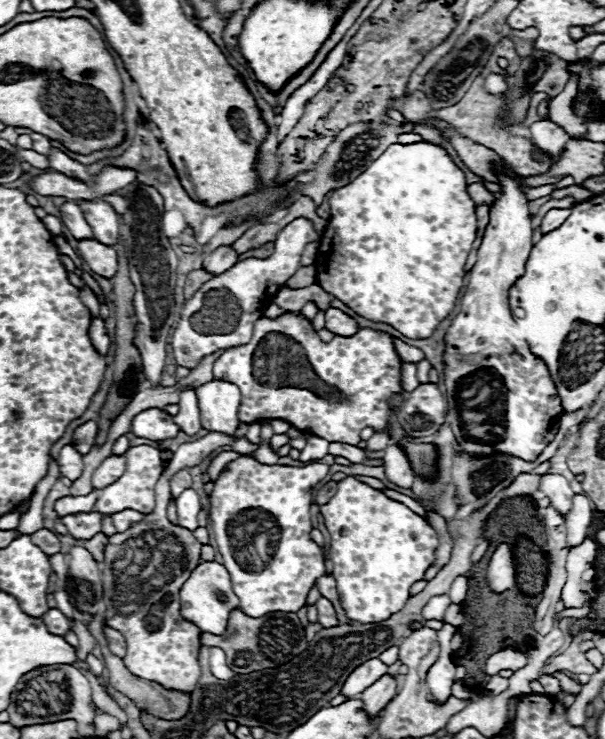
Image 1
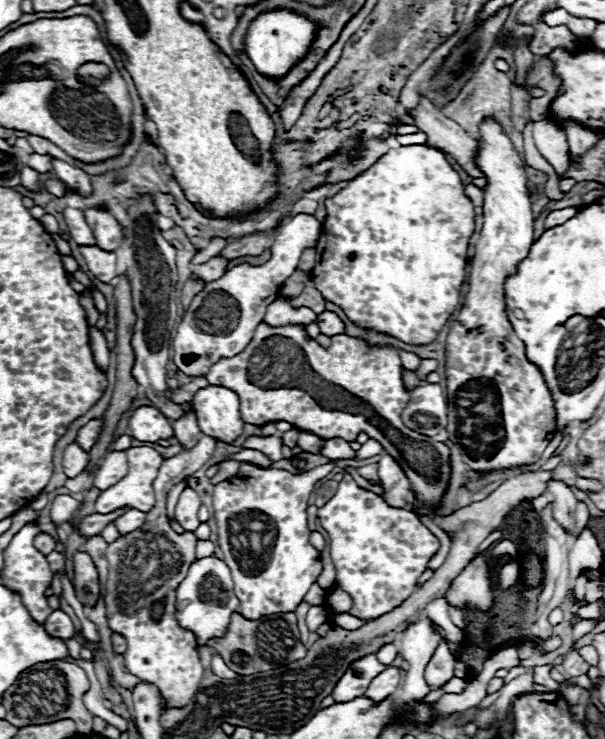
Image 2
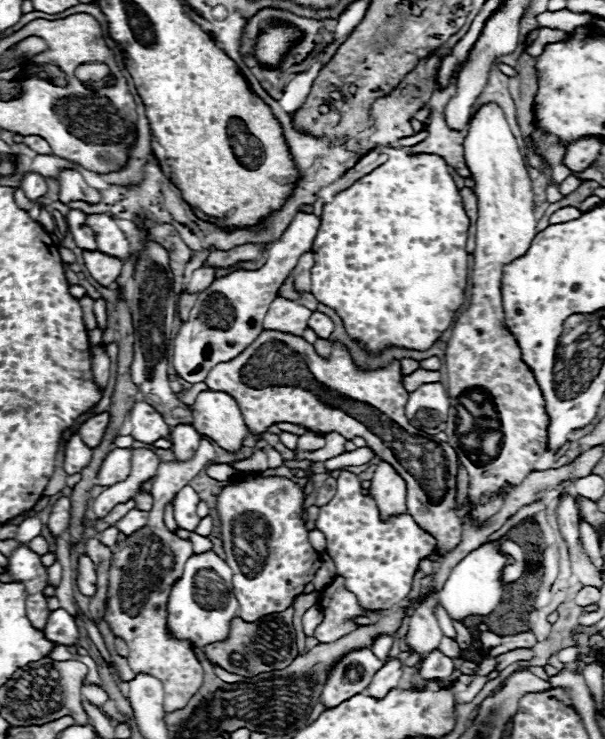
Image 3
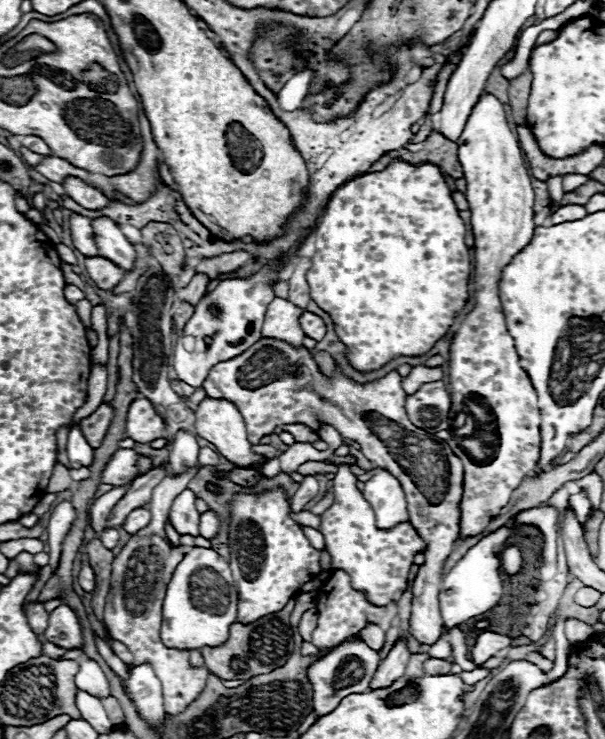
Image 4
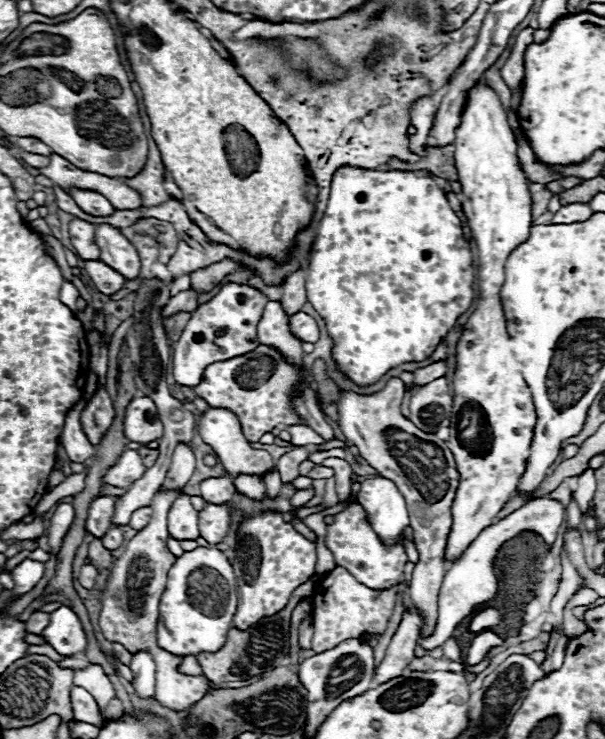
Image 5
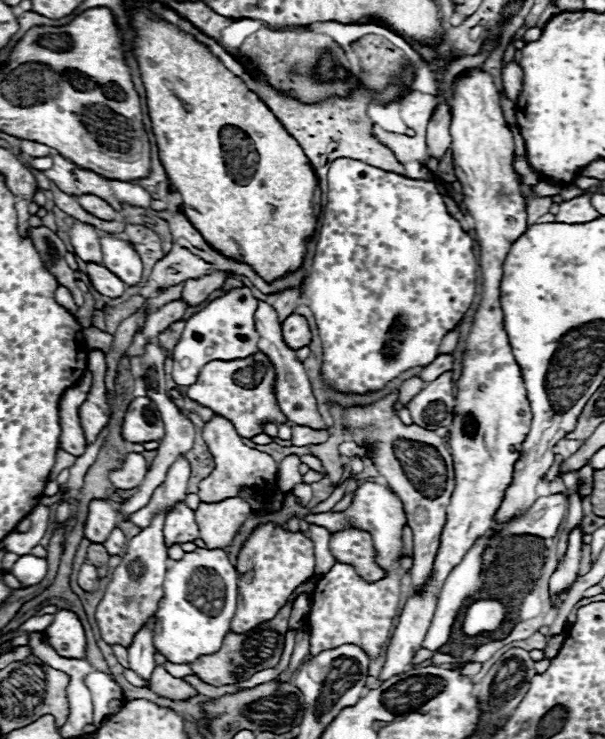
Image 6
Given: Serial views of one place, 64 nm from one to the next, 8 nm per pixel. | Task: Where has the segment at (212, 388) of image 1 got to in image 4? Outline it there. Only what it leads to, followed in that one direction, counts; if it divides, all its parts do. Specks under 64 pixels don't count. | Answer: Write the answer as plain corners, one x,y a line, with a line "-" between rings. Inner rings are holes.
206,398
198,408
196,408
196,422
194,422
194,432
198,436
202,436
204,440
208,440
210,444
216,446
216,450
234,464
234,468
250,468
254,464
266,464
268,456
264,454
256,454
252,452
252,444
246,438
246,426
244,420
238,412
238,408
228,402
228,400
212,400

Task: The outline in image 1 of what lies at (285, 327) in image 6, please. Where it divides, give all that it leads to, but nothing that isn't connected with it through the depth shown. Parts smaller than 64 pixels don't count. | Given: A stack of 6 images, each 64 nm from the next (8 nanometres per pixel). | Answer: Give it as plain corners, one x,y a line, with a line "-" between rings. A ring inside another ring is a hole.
328,308
324,316
326,316
324,328
334,332
334,334
338,334
338,336
352,336
352,334
358,332
356,322
350,316
346,316
344,312
336,310
336,308

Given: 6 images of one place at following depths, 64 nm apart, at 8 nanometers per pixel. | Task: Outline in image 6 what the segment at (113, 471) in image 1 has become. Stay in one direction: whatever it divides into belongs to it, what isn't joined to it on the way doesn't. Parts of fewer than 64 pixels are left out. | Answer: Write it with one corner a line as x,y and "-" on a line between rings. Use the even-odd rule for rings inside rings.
130,452
126,456
122,468
114,470
110,474
110,480
112,480
114,488
118,488
118,490
132,490
146,478
146,472
148,472
146,458
142,454

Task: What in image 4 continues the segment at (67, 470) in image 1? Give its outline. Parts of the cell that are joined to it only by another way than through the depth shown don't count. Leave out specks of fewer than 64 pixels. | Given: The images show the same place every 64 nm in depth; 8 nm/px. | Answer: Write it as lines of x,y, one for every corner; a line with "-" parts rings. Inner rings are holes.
72,424
68,432
68,458
72,468
88,466
92,464
92,458
94,458
94,448
86,442
78,424

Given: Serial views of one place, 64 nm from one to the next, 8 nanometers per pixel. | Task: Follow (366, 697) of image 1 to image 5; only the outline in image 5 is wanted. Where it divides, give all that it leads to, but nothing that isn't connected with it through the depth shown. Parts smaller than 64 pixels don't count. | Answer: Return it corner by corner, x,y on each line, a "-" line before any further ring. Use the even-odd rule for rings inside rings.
410,608
410,610
406,610
402,614
402,622
400,622
396,634
392,636
392,642
388,646
384,662
376,670
374,682
384,684
386,680
402,676
404,668
414,658
414,648
416,648
416,644
420,640
422,624
424,624
424,620
414,608

